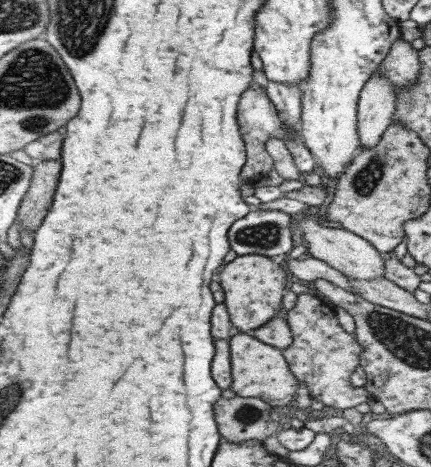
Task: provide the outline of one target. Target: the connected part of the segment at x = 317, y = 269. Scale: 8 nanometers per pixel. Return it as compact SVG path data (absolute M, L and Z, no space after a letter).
M305 256L298 260L287 259L286 262L290 272L300 280L311 282L315 279L327 279L327 281L347 291L353 291L349 277L330 267L325 261Z

